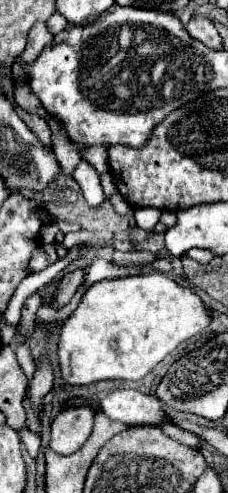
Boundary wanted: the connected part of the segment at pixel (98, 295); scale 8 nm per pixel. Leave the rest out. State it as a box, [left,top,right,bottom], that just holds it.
[59,274,211,386]

